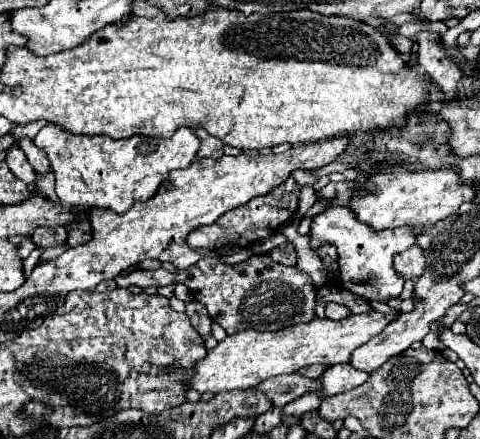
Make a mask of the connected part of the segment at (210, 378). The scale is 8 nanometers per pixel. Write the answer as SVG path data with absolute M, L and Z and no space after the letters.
M372 312L372 314L356 314L338 322L316 316L308 324L296 324L292 328L284 328L278 332L258 332L258 330L236 332L232 336L226 336L226 340L218 342L218 346L214 346L212 350L208 350L206 358L196 362L192 374L180 366L166 366L164 374L184 376L182 380L184 388L196 390L200 394L204 392L218 394L226 390L254 388L272 376L292 374L310 364L332 366L332 364L350 362L352 352L360 344L366 344L372 336L380 334L394 320L394 316L396 314Z

